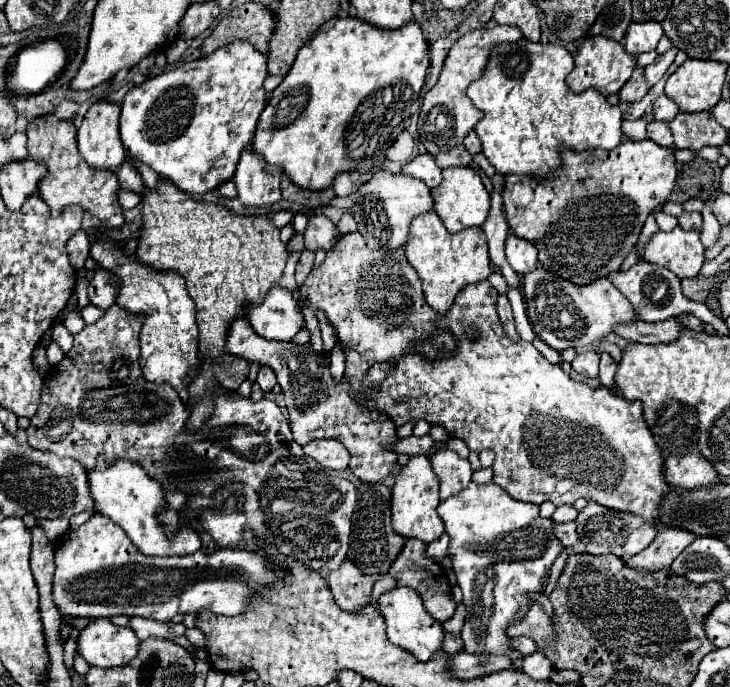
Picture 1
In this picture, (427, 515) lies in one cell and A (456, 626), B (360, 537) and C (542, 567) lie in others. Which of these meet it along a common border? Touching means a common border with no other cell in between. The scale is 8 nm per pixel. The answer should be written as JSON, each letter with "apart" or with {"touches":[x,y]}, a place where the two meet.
{"A":"apart","B":{"touches":[391,519]},"C":{"touches":[440,516]}}

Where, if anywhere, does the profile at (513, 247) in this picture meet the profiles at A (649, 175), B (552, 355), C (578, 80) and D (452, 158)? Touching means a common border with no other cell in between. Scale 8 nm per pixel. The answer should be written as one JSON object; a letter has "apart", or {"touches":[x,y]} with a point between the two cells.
{"A":{"touches":[528,241]},"B":"apart","C":"apart","D":"apart"}

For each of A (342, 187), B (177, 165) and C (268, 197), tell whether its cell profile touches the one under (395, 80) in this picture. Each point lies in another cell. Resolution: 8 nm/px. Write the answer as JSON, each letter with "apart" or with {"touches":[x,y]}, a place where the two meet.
{"A":{"touches":[337,176]},"B":{"touches":[258,120]},"C":{"touches":[264,158]}}

